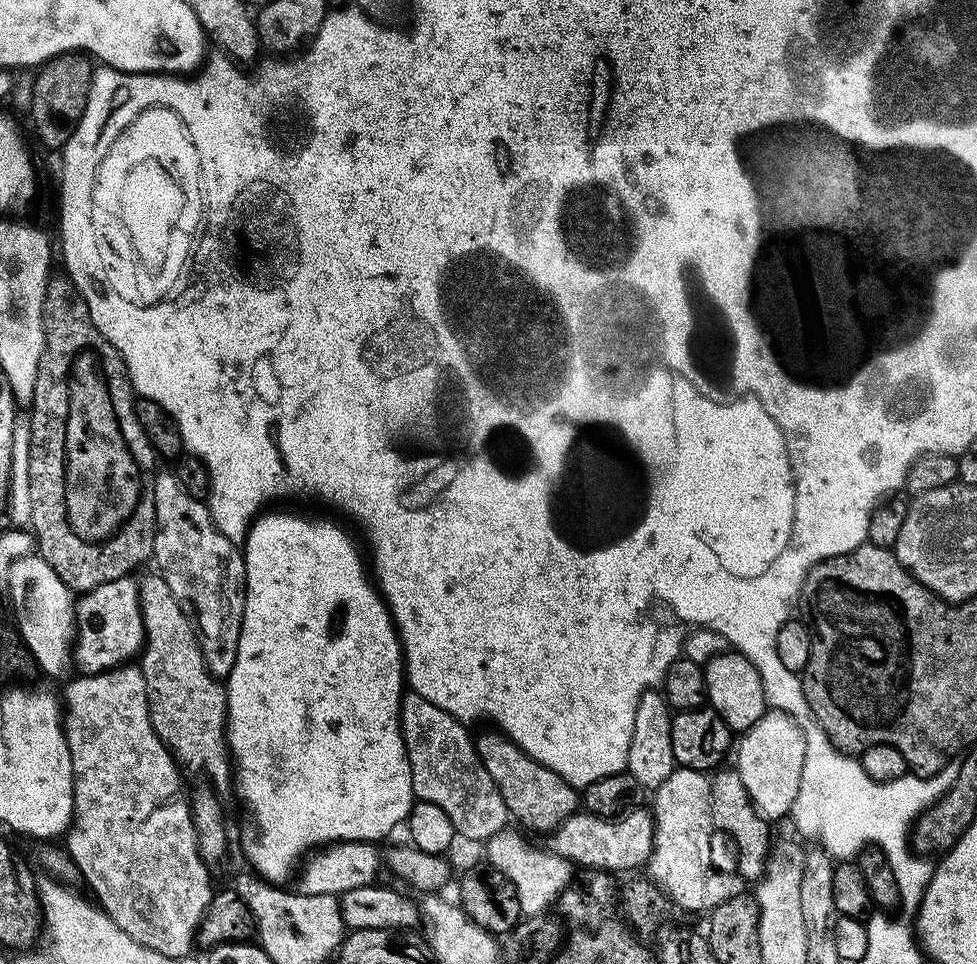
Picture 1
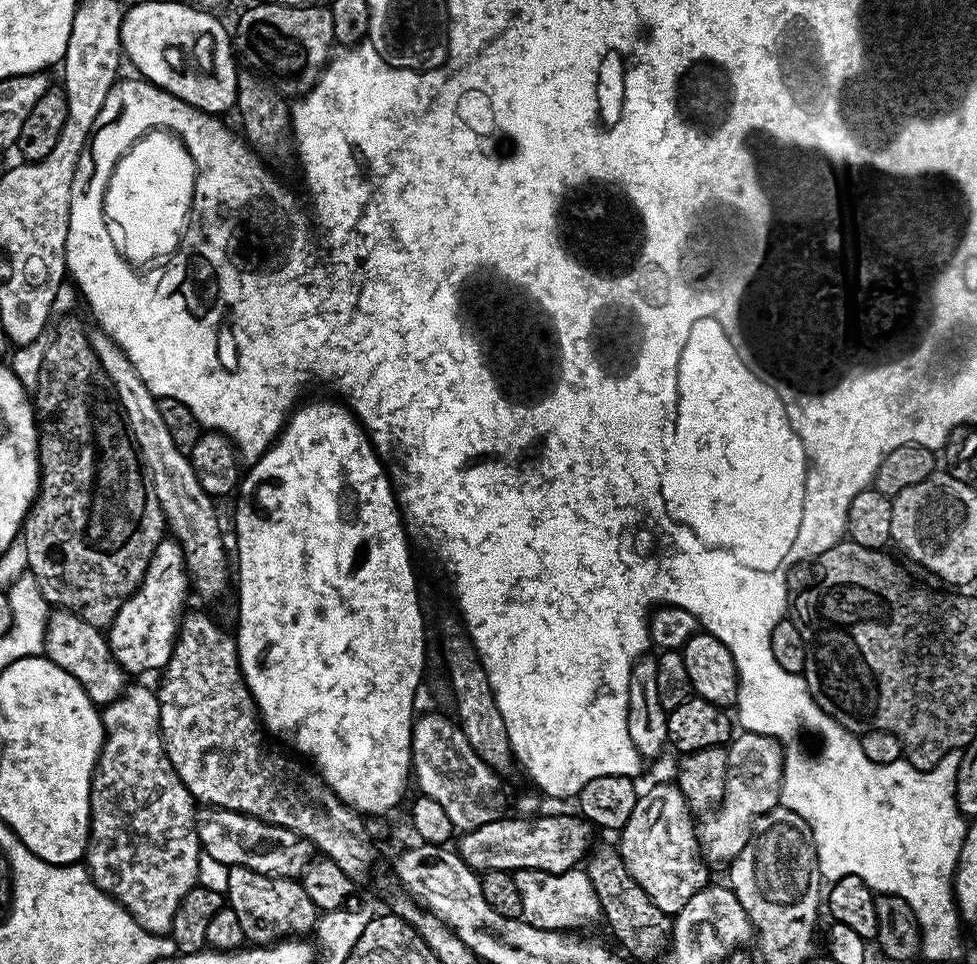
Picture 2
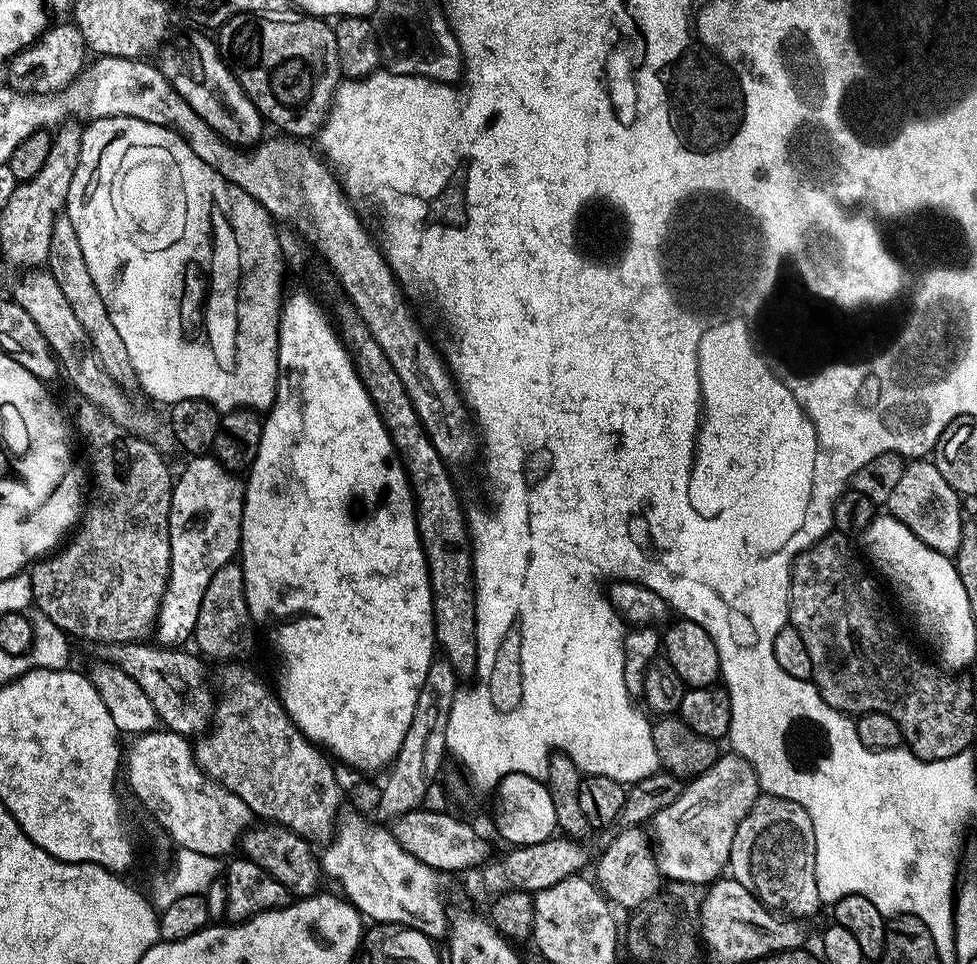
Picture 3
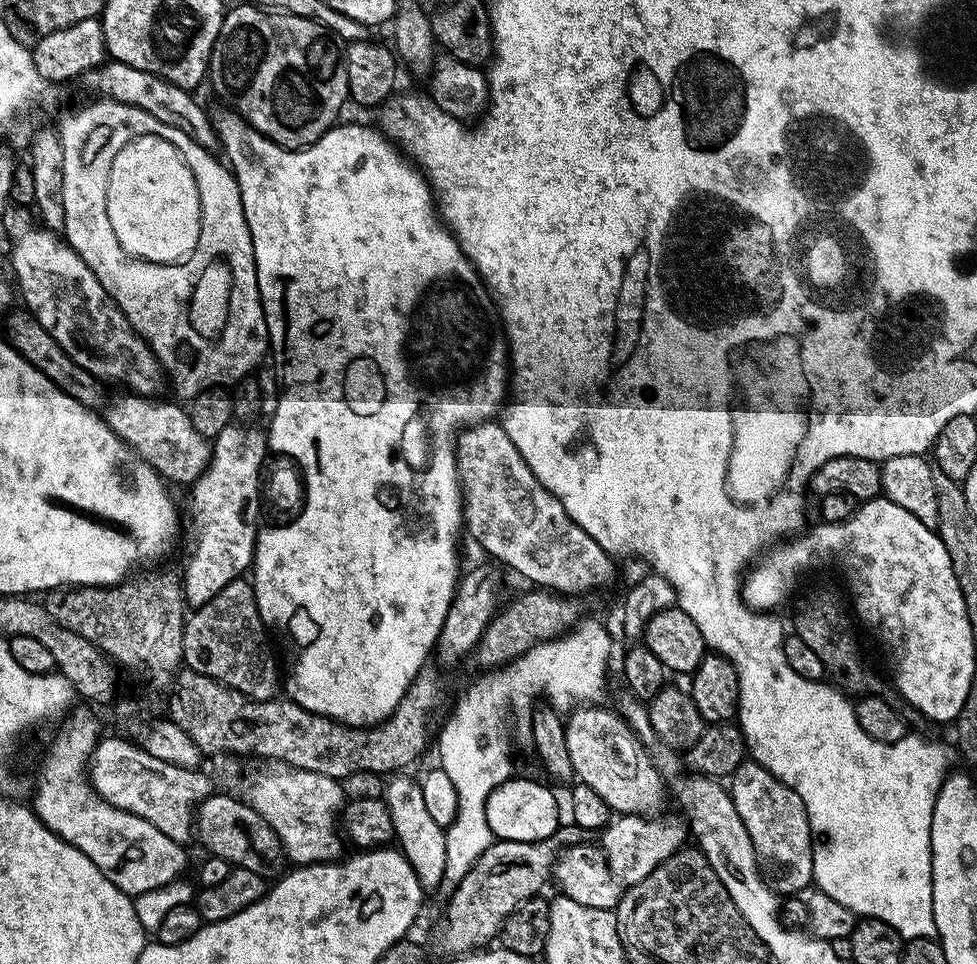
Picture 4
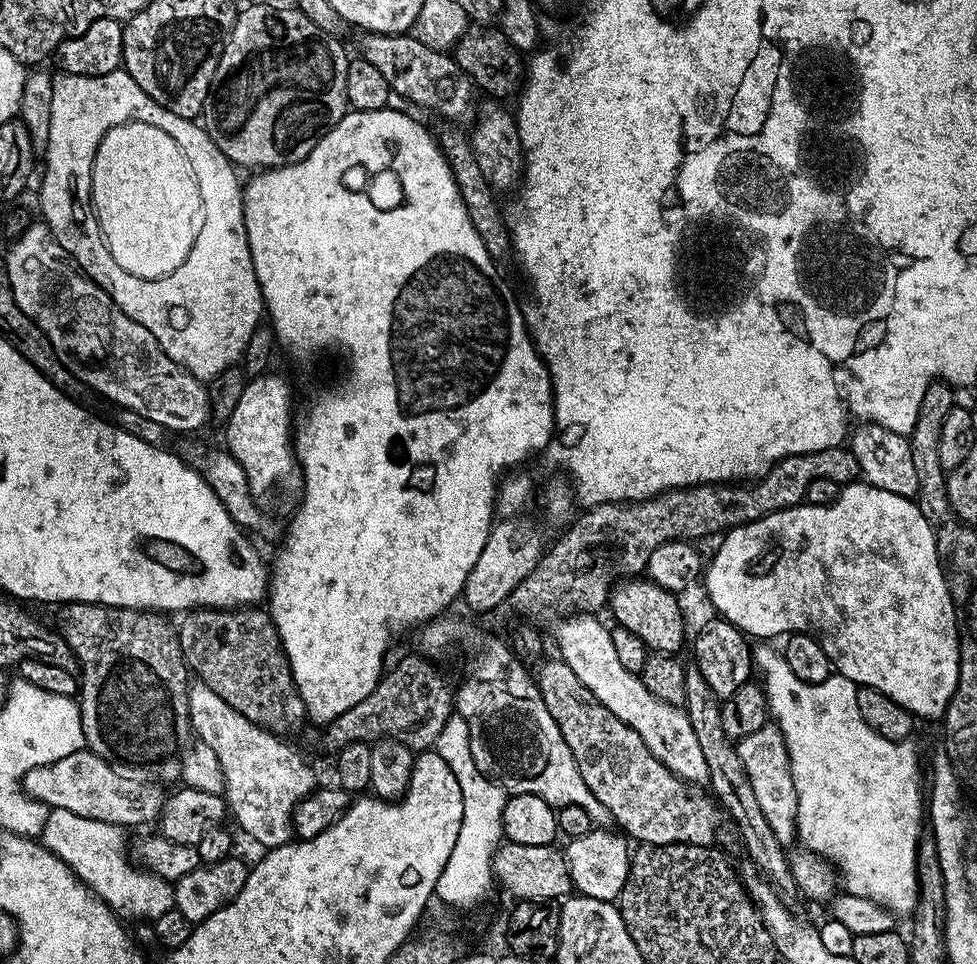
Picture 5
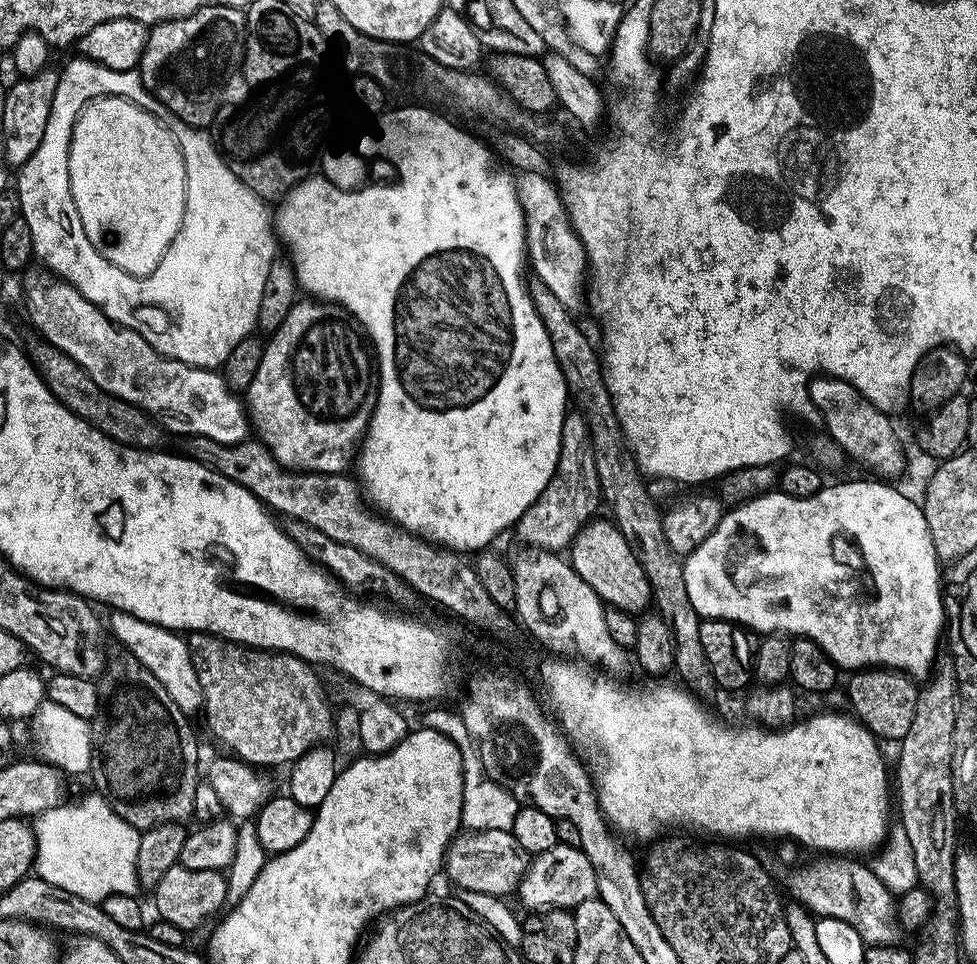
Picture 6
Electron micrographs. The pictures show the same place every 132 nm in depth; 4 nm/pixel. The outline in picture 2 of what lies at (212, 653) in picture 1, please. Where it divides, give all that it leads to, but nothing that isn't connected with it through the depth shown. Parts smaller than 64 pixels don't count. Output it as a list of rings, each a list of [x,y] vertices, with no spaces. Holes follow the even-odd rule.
[[[107,334],[95,337],[94,347],[107,381],[112,382],[112,388],[120,399],[120,408],[124,411],[122,419],[128,425],[140,452],[140,459],[149,477],[150,491],[158,498],[165,525],[183,551],[191,585],[195,591],[197,588],[200,595],[214,598],[226,584],[230,564],[224,561],[224,540],[213,497],[199,485],[191,459],[178,450],[178,446],[174,446],[174,438],[170,438],[170,433],[162,423],[162,414],[158,414],[157,397],[152,395],[146,382],[142,382],[136,373],[136,365],[128,359],[124,349]]]

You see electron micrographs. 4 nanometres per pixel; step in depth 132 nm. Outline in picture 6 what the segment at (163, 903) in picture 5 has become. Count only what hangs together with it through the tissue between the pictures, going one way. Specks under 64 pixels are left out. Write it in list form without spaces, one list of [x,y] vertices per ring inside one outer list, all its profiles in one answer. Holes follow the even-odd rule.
[[[90,792],[82,800],[65,801],[35,817],[32,825],[36,842],[34,872],[48,885],[58,886],[78,898],[96,903],[101,903],[112,895],[135,895],[139,891],[137,858],[141,831],[126,823],[104,796]]]

